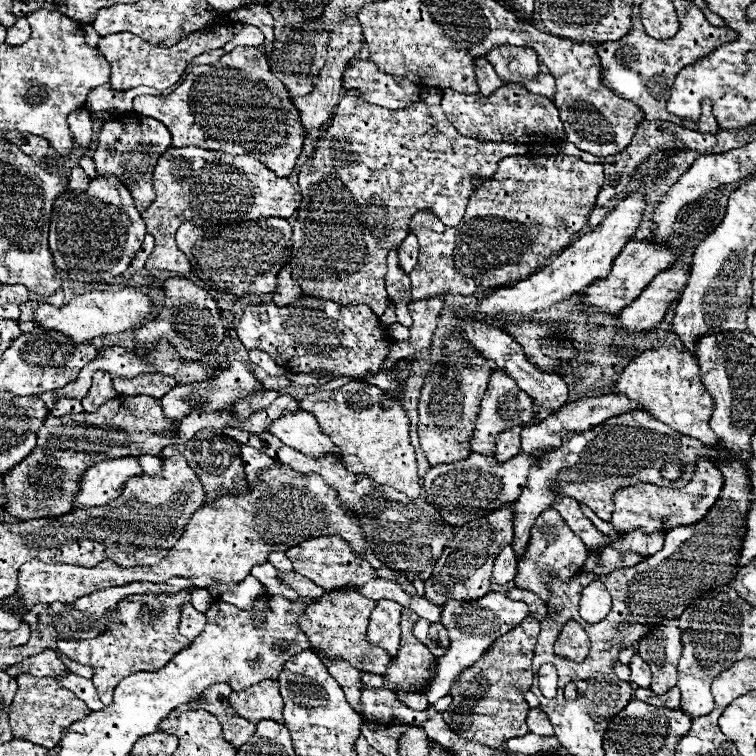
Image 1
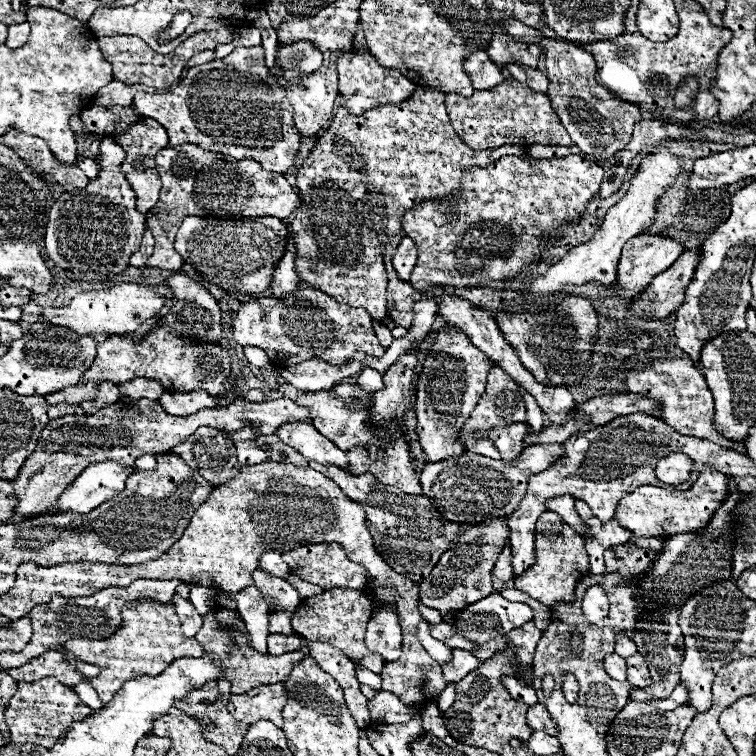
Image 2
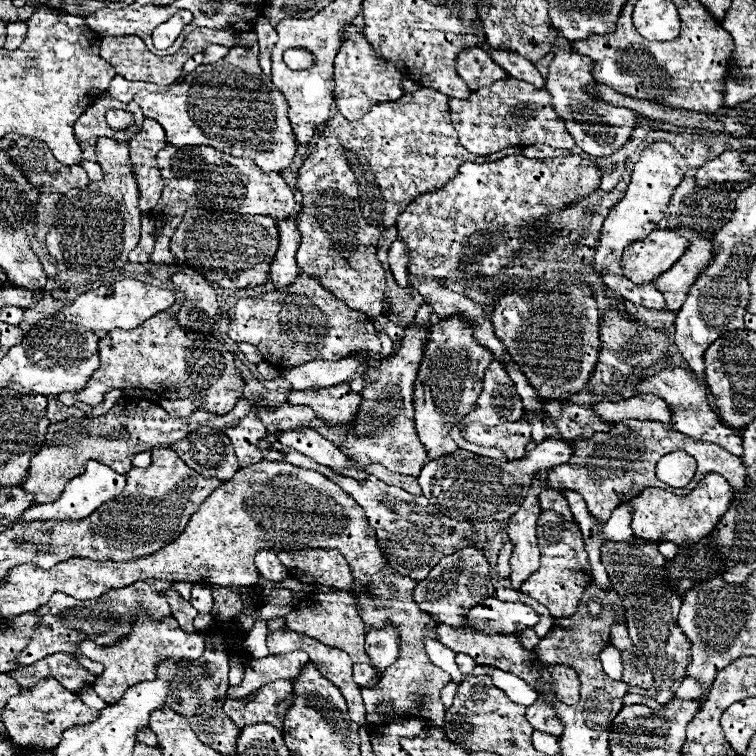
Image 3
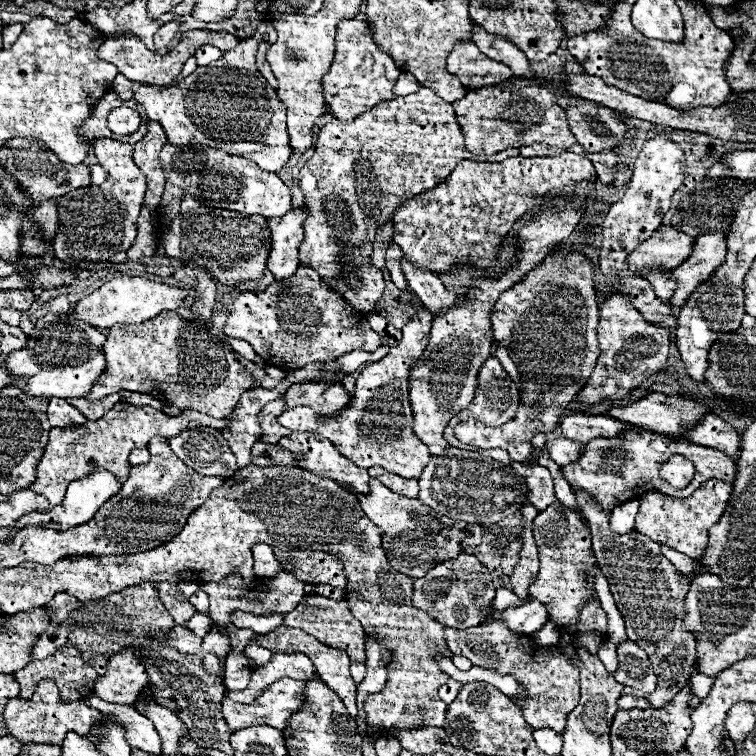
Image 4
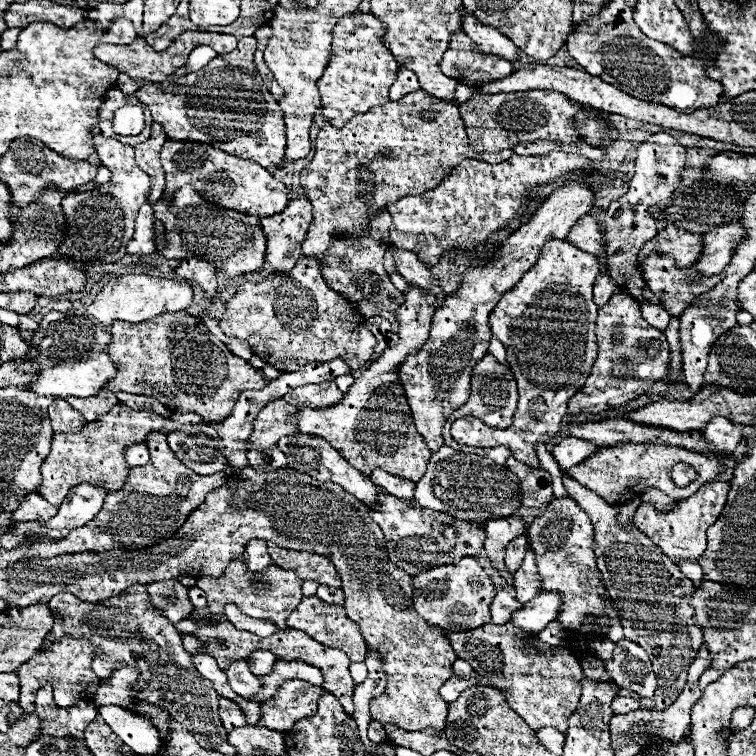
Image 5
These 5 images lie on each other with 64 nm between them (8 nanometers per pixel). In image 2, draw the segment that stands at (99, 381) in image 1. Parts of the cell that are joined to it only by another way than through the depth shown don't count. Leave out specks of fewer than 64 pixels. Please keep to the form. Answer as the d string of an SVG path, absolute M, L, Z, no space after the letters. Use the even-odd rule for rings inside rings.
M102 382L98 388L98 398L94 402L82 402L80 406L86 410L86 414L94 414L94 412L118 402L118 398L120 398L120 390L114 384Z

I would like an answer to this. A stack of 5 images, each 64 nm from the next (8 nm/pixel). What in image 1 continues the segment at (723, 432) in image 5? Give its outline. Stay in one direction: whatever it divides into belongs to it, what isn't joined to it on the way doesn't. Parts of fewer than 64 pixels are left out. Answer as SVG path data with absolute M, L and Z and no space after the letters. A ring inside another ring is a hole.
M660 348L638 354L618 376L614 392L626 392L630 400L638 400L646 412L684 436L694 436L706 444L720 442L708 426L714 410L714 400L700 380L696 358L686 350L678 352L676 348Z

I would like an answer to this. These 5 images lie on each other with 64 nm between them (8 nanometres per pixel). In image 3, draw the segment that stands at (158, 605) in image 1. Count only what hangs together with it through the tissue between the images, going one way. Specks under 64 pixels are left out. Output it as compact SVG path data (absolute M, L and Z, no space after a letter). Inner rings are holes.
M140 614L138 620L132 624L132 634L126 636L124 640L120 640L116 646L100 648L94 642L86 640L86 642L78 644L76 652L88 656L94 662L102 662L104 664L104 672L98 676L98 680L92 684L92 688L96 690L96 694L104 702L114 704L114 702L122 700L122 696L126 694L126 688L136 686L140 682L154 680L156 678L154 676L154 668L164 658L170 658L174 662L178 662L182 658L195 659L201 656L204 650L205 643L202 640L202 636L184 632L174 618L166 618L164 622L154 622L148 616Z

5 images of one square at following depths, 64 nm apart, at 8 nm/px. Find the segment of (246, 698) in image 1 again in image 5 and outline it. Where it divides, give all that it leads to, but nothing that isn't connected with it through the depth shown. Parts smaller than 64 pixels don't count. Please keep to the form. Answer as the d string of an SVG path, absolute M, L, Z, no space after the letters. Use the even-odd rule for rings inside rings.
M286 680L274 700L261 702L262 726L290 730L296 720L310 718L318 710L318 700L324 688L306 684L304 680ZM220 698L218 714L220 714L222 726L224 726L228 732L230 732L230 730L234 730L234 728L238 728L238 726L242 726L242 724L246 722L246 720L244 720L242 710L240 710L234 702L230 702L230 700L226 700L226 698Z

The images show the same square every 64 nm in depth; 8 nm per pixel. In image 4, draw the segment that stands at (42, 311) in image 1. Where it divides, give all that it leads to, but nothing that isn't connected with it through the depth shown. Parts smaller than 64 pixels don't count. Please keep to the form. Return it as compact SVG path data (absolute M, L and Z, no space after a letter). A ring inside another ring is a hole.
M118 276L106 282L98 292L82 298L74 312L70 314L70 318L86 320L96 328L112 328L114 324L140 324L144 320L158 316L164 310L178 310L186 298L188 290L178 286L160 284L142 276Z

